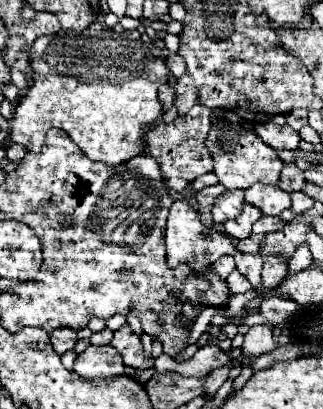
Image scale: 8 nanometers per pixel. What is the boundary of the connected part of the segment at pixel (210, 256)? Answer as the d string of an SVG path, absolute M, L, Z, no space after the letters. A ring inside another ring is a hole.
M181 198L181 200L173 202L173 206L169 210L169 218L167 218L167 228L165 228L165 246L167 246L167 264L171 268L175 268L181 262L187 262L193 270L203 270L205 266L213 264L223 254L231 254L237 262L237 268L247 276L247 280L253 284L253 288L255 290L261 288L261 264L263 264L261 256L259 254L257 256L241 254L227 234L201 224L199 204L195 198ZM255 260L257 260L257 264L255 264ZM255 266L257 266L257 270L255 270Z

